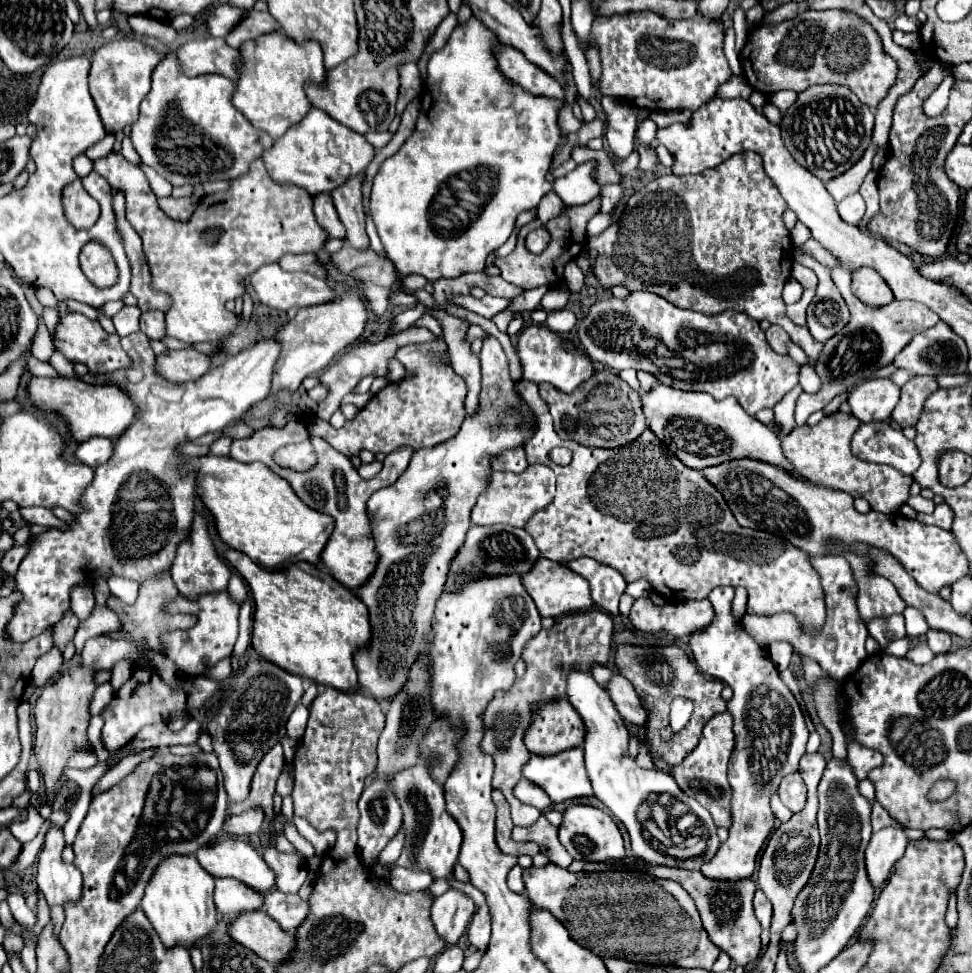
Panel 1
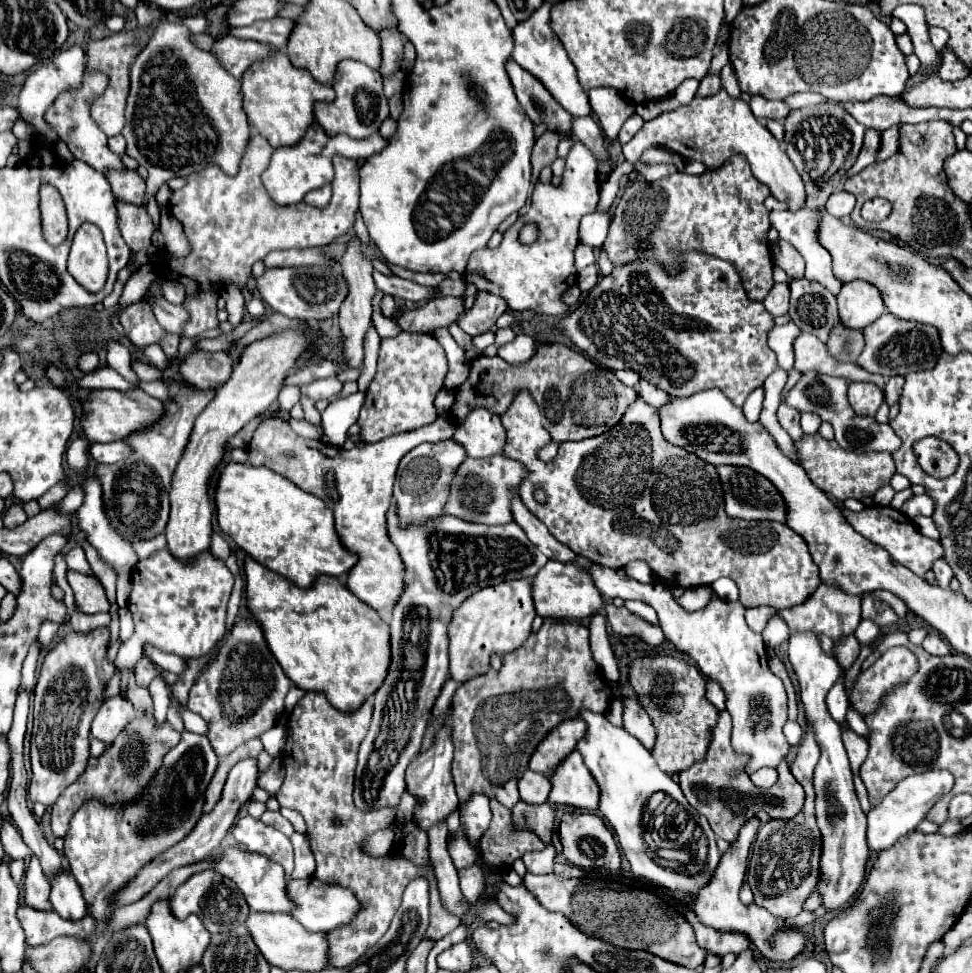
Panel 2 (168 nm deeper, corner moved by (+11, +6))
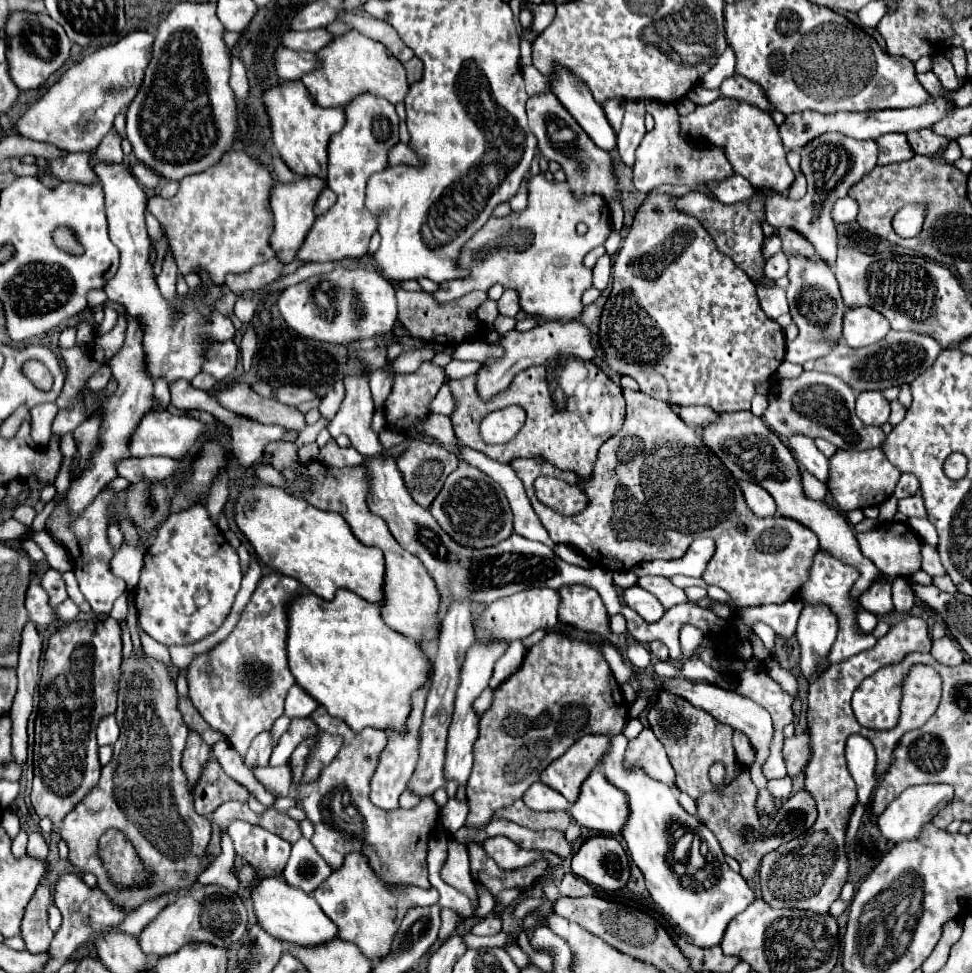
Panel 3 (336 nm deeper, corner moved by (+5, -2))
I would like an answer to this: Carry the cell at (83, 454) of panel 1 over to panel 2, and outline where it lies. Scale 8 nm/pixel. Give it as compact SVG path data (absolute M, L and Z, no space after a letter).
M91 443L89 455L97 461L97 463L117 463L123 461L127 455L131 453L131 449L127 447L127 443Z

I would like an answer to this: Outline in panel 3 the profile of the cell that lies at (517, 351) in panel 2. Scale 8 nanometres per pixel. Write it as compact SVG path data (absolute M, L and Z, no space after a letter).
M467 339L455 347L455 351L451 353L451 359L483 363L487 359L497 359L501 355L503 355L503 351L499 347L493 347L493 345L489 347L487 341L483 341L483 339Z

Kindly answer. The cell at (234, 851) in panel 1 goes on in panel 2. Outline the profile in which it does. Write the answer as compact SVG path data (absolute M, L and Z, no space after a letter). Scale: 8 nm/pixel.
M227 847L221 849L217 855L217 863L213 863L213 869L231 881L237 883L241 893L245 895L251 911L267 911L267 913L287 913L293 909L291 901L285 895L285 873L283 867L273 863L271 859L265 859L265 855L253 855L251 851L241 851L239 847Z

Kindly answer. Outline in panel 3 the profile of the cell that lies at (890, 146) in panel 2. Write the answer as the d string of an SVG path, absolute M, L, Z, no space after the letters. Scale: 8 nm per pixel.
M929 127L907 133L907 139L909 139L909 145L913 147L913 151L919 155L937 153L939 149L947 149L947 145L951 143L951 139L943 139L941 135L935 135Z

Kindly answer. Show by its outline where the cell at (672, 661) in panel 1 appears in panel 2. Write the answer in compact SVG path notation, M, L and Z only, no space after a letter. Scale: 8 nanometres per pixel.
M663 655L661 659L643 657L629 665L629 683L657 729L657 743L651 751L657 765L671 775L703 759L709 745L709 731L715 725L719 711L705 699L707 679L699 673L699 669L669 655Z

